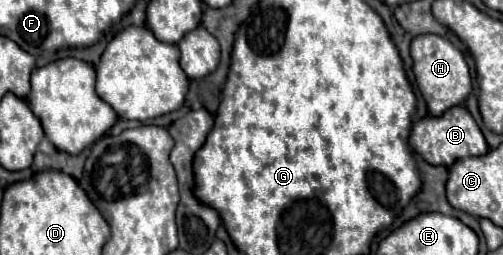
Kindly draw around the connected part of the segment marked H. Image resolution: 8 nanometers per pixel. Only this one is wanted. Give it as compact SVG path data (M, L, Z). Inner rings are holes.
M435 34L417 36L411 42L411 58L413 58L413 74L417 88L421 90L431 116L441 116L447 108L453 108L467 100L471 92L469 66L463 54L449 40Z

